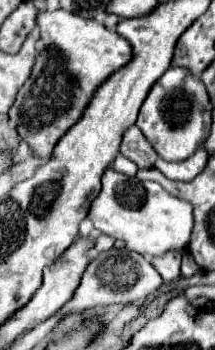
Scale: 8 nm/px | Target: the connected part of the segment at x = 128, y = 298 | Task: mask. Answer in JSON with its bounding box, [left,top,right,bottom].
[42,248,164,330]

